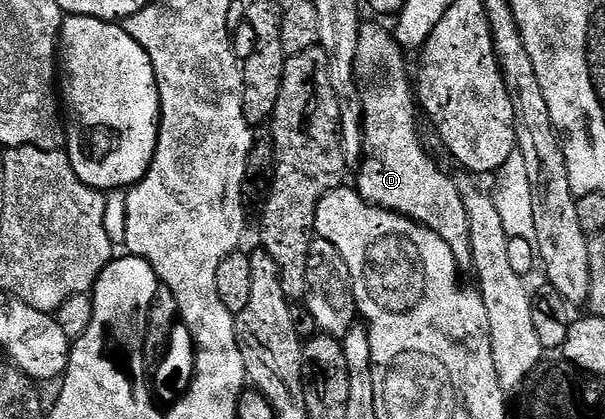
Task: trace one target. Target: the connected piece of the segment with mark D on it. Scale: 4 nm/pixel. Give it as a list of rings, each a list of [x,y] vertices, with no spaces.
[[[364,23],[360,30],[360,38],[357,43],[357,54],[355,64],[355,77],[359,80],[359,93],[363,102],[363,163],[358,165],[359,184],[357,183],[357,191],[368,204],[376,204],[379,208],[389,208],[392,212],[400,212],[403,216],[408,216],[410,220],[416,220],[418,224],[423,224],[426,228],[433,230],[441,238],[445,238],[445,242],[449,242],[449,246],[455,254],[455,260],[461,266],[471,264],[471,238],[469,236],[469,218],[465,214],[465,202],[461,198],[461,194],[457,190],[454,179],[439,169],[439,164],[433,157],[427,153],[427,148],[423,145],[423,140],[419,137],[419,120],[417,115],[417,92],[413,87],[413,72],[407,69],[407,60],[405,57],[405,49],[398,43],[395,36],[390,31],[387,32],[379,24]]]

